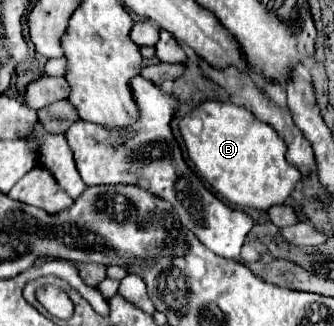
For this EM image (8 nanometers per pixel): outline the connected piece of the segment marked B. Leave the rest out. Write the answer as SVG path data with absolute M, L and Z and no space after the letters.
M202 101L178 123L178 129L196 173L230 205L266 211L270 205L284 203L302 179L300 171L286 161L286 145L278 133L242 105Z

